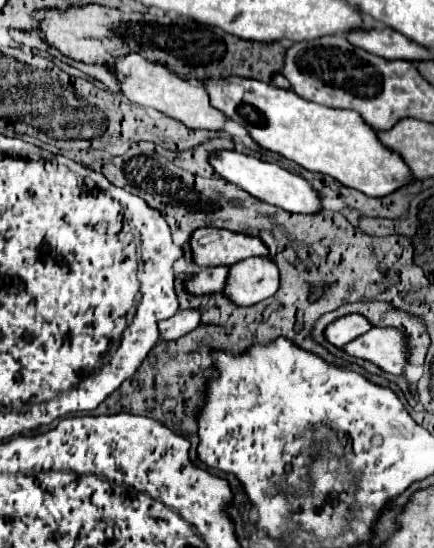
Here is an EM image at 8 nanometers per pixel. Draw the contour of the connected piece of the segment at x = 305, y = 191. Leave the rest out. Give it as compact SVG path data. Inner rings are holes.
M228 150L214 154L210 158L210 164L214 166L216 174L220 174L224 180L240 186L242 190L250 192L254 198L260 198L262 202L274 204L286 212L296 212L296 214L320 214L322 212L322 198L320 198L318 190L302 176L292 174L276 164L262 162L262 160L246 156L242 152L228 152Z

